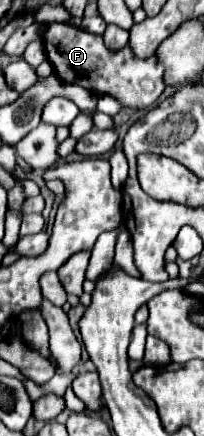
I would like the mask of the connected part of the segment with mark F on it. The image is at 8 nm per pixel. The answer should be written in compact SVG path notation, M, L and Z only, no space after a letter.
M47 22L43 26L43 46L61 82L79 84L95 96L111 96L119 100L123 108L147 108L163 94L165 82L161 82L161 66L157 66L155 56L147 60L133 58L133 50L129 50L129 46L111 52L105 48L103 36L79 30L71 24Z

